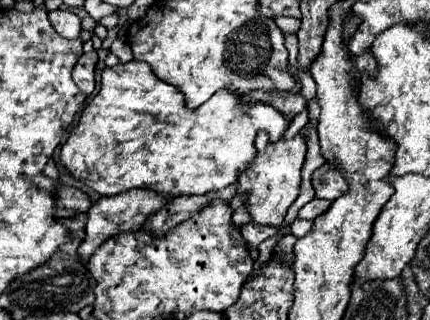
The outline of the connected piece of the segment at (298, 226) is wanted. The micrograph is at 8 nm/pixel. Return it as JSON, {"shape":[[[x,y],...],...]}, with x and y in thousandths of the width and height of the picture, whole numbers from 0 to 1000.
{"shape":[[[688,681],[677,700],[677,728],[700,744],[716,731],[728,706],[728,691]]]}

